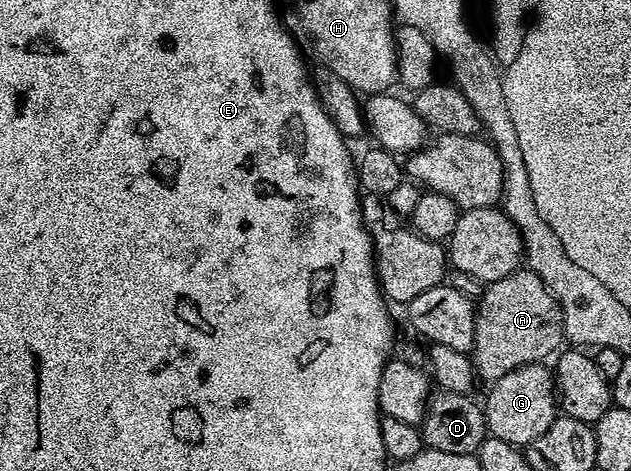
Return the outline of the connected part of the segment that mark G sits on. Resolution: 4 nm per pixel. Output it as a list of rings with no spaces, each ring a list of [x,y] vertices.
[[[542,362],[527,364],[492,382],[487,399],[483,401],[486,430],[490,436],[514,447],[526,447],[549,429],[559,409],[555,377],[546,367]]]

